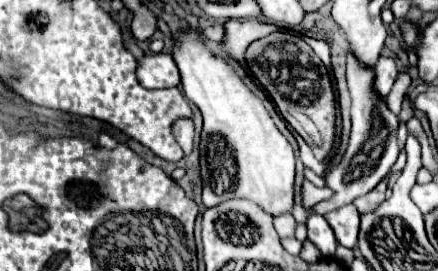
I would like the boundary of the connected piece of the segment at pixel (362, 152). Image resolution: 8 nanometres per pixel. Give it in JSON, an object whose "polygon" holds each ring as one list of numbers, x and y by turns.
{"polygon":[[353,54,347,58,347,84,349,92,353,98,351,106,351,134,349,134,349,146,341,158,341,162,335,168,329,168,325,172,325,184,327,188,333,190,333,196,325,202,319,202,315,206,317,214,327,214,331,210,337,210,345,204,351,204,355,198,371,192,391,170,399,156,399,146,397,146,397,126,399,120,395,114,389,112,385,100,377,98,373,94,373,70,363,68]]}

